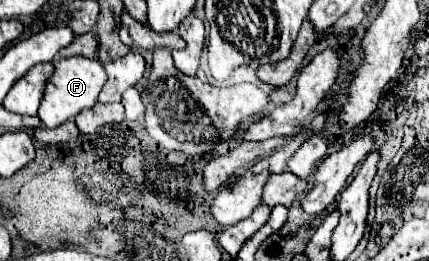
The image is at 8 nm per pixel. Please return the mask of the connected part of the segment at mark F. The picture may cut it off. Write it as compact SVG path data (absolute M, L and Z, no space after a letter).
M73 56L67 60L57 60L55 62L55 74L47 84L45 96L41 100L41 108L39 108L39 118L47 128L57 128L63 122L75 118L81 110L93 108L97 104L97 96L101 92L101 88L107 82L107 72L103 68L101 62L97 60L89 60L83 56Z

